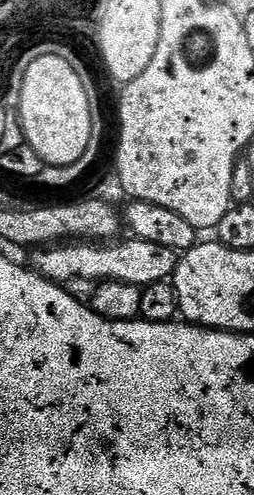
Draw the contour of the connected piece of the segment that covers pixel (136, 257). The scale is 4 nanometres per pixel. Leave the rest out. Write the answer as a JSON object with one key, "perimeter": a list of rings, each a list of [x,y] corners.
{"perimeter":[[[127,238],[127,243],[111,242],[99,245],[94,241],[70,241],[65,245],[50,245],[39,250],[32,262],[33,270],[53,279],[55,283],[69,284],[69,279],[94,279],[105,281],[115,279],[130,283],[133,287],[147,287],[150,283],[169,280],[176,266],[176,252],[167,247],[156,245],[152,241]]]}

